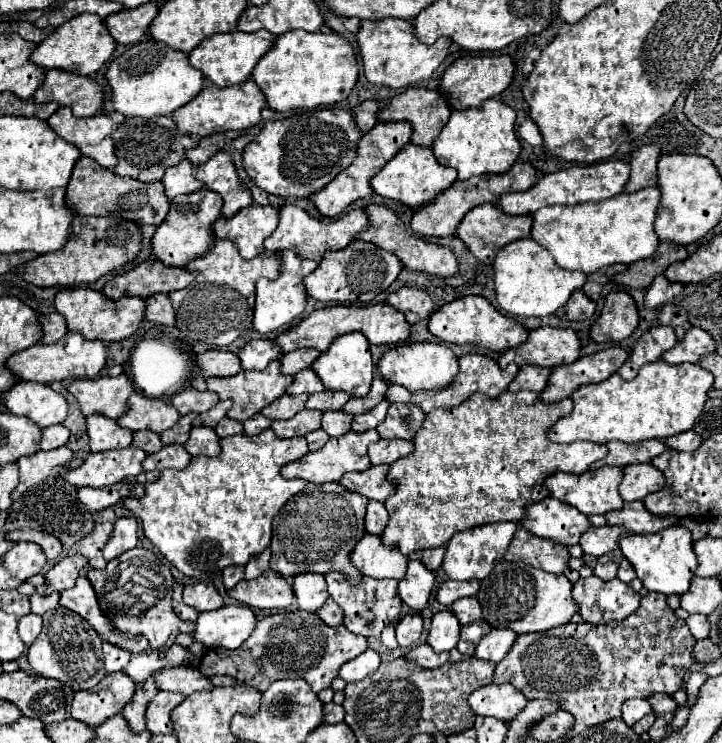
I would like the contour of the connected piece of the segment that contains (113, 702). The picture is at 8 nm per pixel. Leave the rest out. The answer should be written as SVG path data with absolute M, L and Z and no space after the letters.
M124 672L108 674L92 690L76 692L72 700L72 718L88 726L98 726L122 712L126 700L134 694L134 682Z

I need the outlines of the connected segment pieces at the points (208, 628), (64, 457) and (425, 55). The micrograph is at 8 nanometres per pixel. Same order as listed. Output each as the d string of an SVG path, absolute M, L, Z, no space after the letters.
M244 604L222 606L218 610L202 612L196 622L194 640L202 642L206 648L228 648L234 650L256 628L254 612Z
M62 446L62 448L56 448L56 450L40 450L32 456L20 458L18 460L20 484L16 486L12 500L18 500L28 488L44 482L48 478L48 474L52 472L52 468L62 466L68 460L72 460L72 450L68 446Z
M382 18L382 20L362 20L358 32L358 46L364 62L364 74L372 84L386 84L390 88L408 88L418 82L430 80L436 68L450 54L452 40L440 38L434 44L424 44L416 38L414 26L408 20Z

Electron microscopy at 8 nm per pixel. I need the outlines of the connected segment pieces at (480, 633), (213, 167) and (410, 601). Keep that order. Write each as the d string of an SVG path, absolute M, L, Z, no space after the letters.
M478 620L474 624L466 624L466 626L462 626L462 640L478 644L490 630L492 630L492 626L484 620Z
M218 152L206 164L196 166L194 176L198 180L202 180L206 184L206 188L210 188L222 196L222 200L224 200L222 212L226 218L234 216L240 208L254 204L250 188L242 184L242 180L238 178L236 166L234 166L230 154L226 154L226 152Z
M410 560L406 576L398 582L398 594L402 602L408 604L412 610L422 612L424 608L428 608L432 588L434 588L434 572L422 566L420 560Z

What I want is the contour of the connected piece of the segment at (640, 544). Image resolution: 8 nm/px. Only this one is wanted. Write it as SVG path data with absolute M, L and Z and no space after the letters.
M670 526L670 528L664 528L664 530L660 530L656 534L648 534L648 536L646 534L622 536L620 550L632 562L644 588L650 592L660 592L664 596L686 594L690 580L694 578L694 572L698 568L696 554L692 550L692 538L684 526Z

